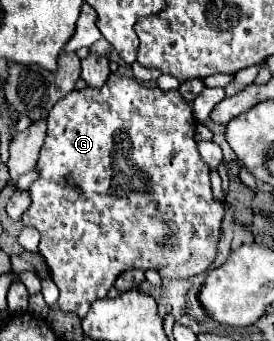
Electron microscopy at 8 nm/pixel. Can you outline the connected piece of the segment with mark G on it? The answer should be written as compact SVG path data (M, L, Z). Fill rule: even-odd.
M111 74L107 82L101 88L83 88L83 90L73 90L57 102L47 118L47 138L45 144L39 152L37 160L37 170L39 176L37 180L29 186L29 196L31 196L31 206L23 214L23 224L33 226L41 234L41 244L39 252L47 260L47 266L51 268L51 278L55 280L61 296L59 296L59 308L63 312L73 312L77 316L85 316L89 306L95 300L101 300L107 296L109 288L113 286L115 278L123 274L125 270L157 270L163 280L187 280L193 278L209 268L209 264L215 258L215 246L221 236L221 220L223 220L223 206L213 198L211 194L211 180L209 180L209 168L203 164L199 158L199 152L195 148L195 116L191 106L181 98L179 90L171 92L161 92L157 86L155 88L145 88L133 78L125 78L119 74Z

